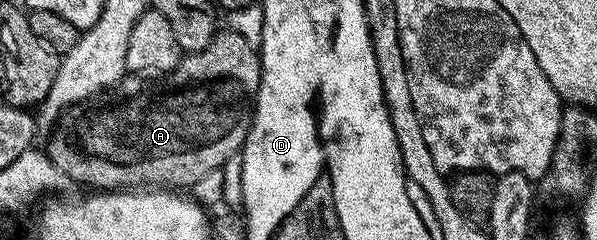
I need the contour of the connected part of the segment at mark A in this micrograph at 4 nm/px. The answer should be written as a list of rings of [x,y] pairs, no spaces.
[[[232,31],[218,32],[206,49],[182,56],[173,72],[164,74],[162,81],[165,82],[162,85],[157,81],[160,80],[146,79],[141,75],[126,75],[112,89],[98,93],[88,104],[71,105],[62,112],[52,130],[51,136],[53,138],[49,141],[47,152],[51,160],[56,163],[57,169],[68,175],[70,182],[77,184],[78,181],[81,185],[93,185],[89,187],[97,191],[125,191],[130,187],[164,187],[169,191],[185,191],[188,190],[185,189],[188,185],[193,185],[196,181],[211,176],[213,172],[216,174],[227,163],[227,159],[231,155],[241,152],[245,143],[245,136],[249,134],[249,128],[253,126],[252,108],[256,102],[259,83],[261,82],[261,54],[254,45],[247,43],[247,39],[243,39],[243,35]]]

